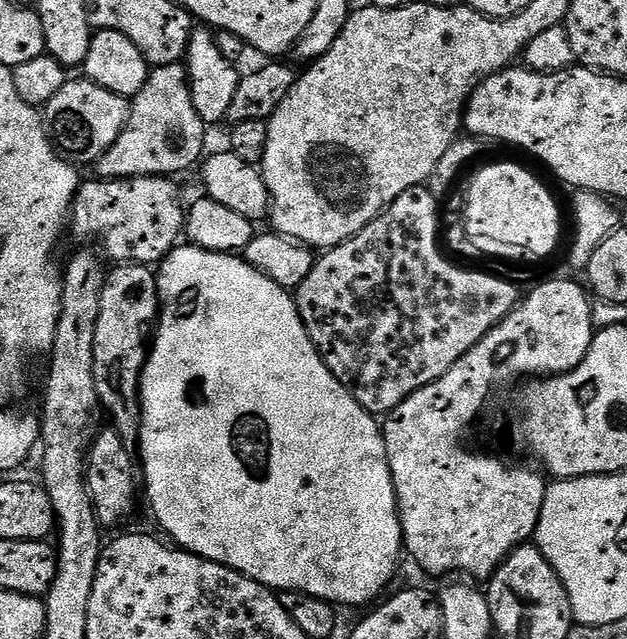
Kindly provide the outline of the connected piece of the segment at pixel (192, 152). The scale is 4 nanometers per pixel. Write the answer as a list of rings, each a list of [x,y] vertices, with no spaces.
[[[183,63],[153,67],[148,74],[146,86],[137,96],[131,97],[128,124],[118,134],[118,138],[108,150],[102,153],[98,161],[99,175],[106,180],[129,180],[135,176],[175,177],[175,172],[184,172],[191,164],[199,165],[204,152],[203,118],[194,110],[194,98],[188,85],[188,69]]]

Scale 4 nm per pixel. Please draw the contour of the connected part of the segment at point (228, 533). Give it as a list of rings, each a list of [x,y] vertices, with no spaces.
[[[191,242],[181,243],[160,261],[156,285],[160,295],[160,314],[148,349],[148,361],[140,375],[138,464],[142,469],[143,491],[144,488],[148,491],[148,504],[165,532],[163,535],[185,552],[232,568],[277,593],[305,592],[333,606],[371,605],[377,599],[375,596],[391,582],[404,547],[381,421],[367,412],[352,397],[350,390],[330,374],[298,314],[293,293],[278,286],[239,255],[211,252]]]

